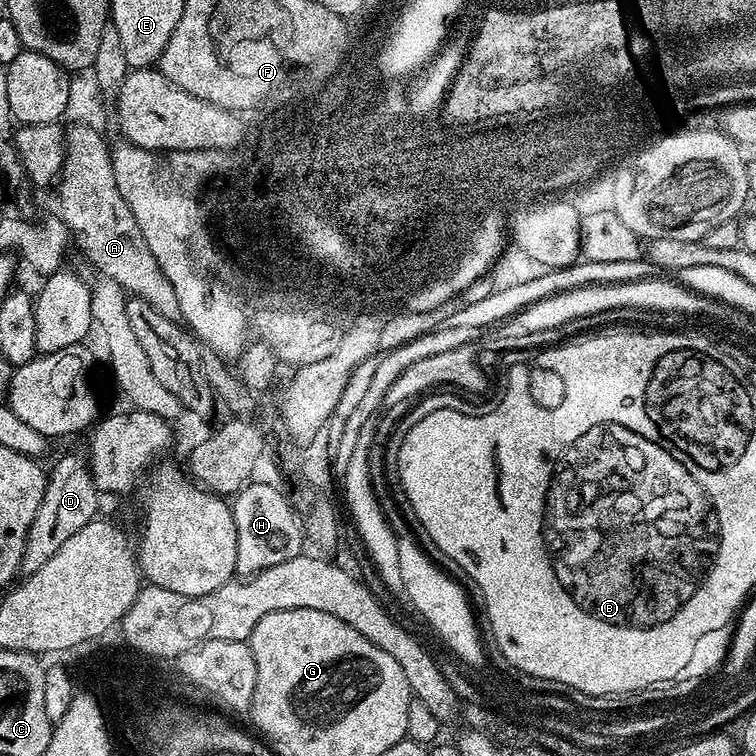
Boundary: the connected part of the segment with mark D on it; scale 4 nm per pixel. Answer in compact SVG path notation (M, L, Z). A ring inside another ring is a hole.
M60 460L50 468L50 479L42 496L42 506L38 508L38 514L34 516L34 522L28 531L26 550L22 554L20 572L31 574L38 571L54 554L58 554L58 546L67 542L82 526L97 519L102 493L96 489L96 483L92 481L92 473L87 463L75 464L72 460Z

